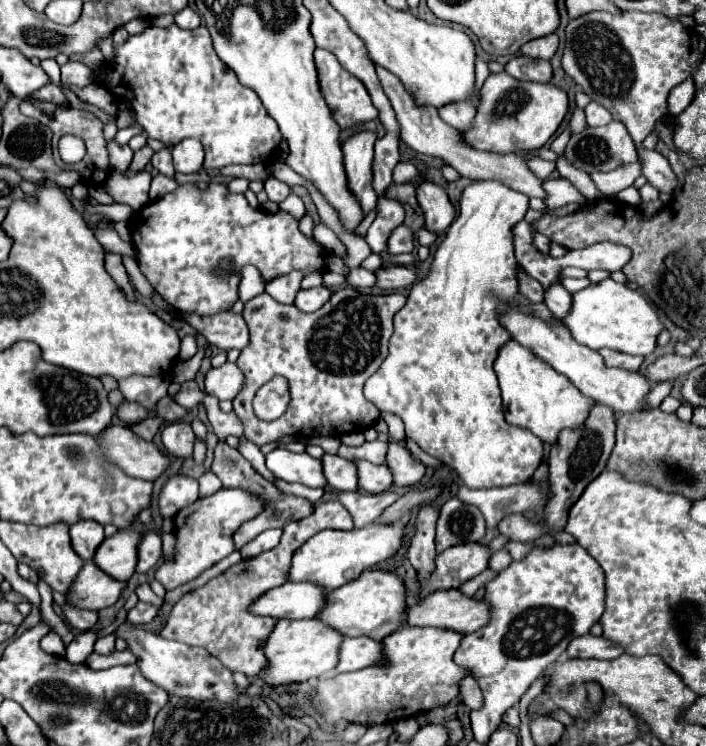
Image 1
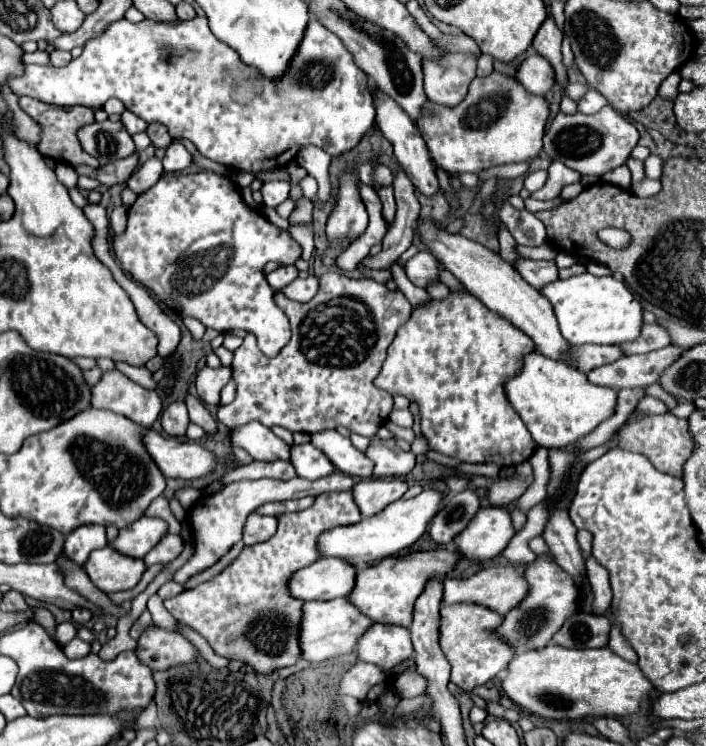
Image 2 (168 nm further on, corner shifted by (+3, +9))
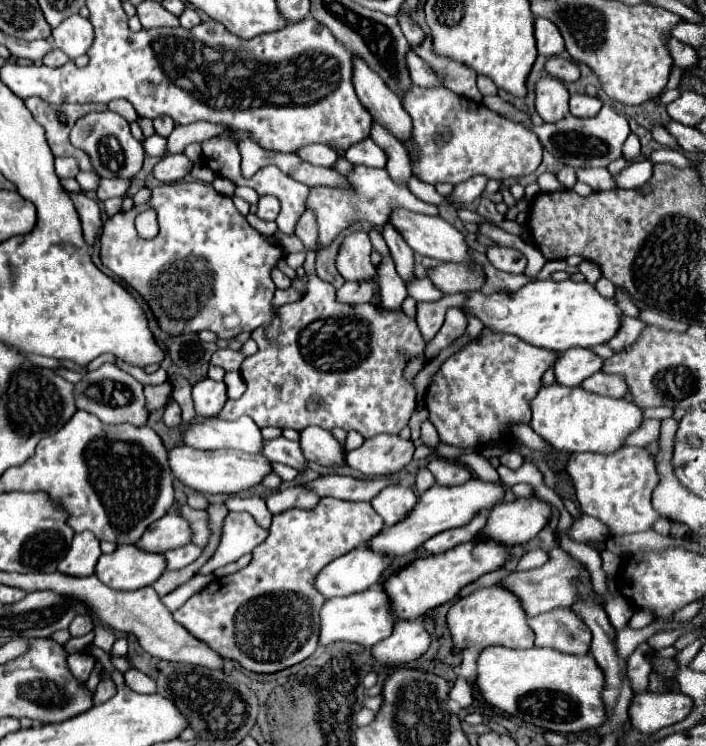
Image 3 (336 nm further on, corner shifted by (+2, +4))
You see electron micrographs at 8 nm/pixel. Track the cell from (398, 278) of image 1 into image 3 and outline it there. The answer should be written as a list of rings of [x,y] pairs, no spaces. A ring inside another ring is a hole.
[[[441,264],[435,268],[427,268],[427,278],[433,282],[437,290],[447,294],[479,290],[483,286],[483,276],[477,270],[467,270],[463,264]]]

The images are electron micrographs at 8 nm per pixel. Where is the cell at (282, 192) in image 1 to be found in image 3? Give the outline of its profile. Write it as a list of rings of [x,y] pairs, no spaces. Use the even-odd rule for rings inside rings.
[[[261,196],[259,198],[259,210],[257,210],[257,216],[263,218],[263,220],[275,220],[277,214],[279,214],[279,200],[275,200],[275,196]]]

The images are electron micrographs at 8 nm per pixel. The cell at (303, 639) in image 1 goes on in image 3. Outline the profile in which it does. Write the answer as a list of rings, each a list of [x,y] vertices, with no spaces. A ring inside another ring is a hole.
[[[379,584],[367,588],[365,592],[351,594],[345,598],[331,598],[325,600],[321,612],[321,630],[319,630],[319,646],[329,646],[335,642],[351,642],[365,648],[371,648],[379,640],[387,638],[393,630],[395,618],[389,610],[387,594]]]

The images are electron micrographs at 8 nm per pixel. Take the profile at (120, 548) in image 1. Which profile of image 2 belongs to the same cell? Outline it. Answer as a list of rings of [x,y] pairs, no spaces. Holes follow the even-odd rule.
[[[142,517],[134,521],[130,527],[122,529],[118,539],[114,539],[110,545],[114,545],[116,551],[122,551],[130,557],[144,557],[164,535],[168,533],[168,523],[158,517]]]

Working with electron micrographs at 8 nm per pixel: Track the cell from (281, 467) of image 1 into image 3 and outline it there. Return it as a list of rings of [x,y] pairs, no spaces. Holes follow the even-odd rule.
[[[249,416],[227,422],[221,418],[209,418],[203,424],[193,424],[183,430],[183,440],[187,446],[199,450],[211,450],[211,446],[241,450],[247,454],[263,454],[261,428],[253,424]]]

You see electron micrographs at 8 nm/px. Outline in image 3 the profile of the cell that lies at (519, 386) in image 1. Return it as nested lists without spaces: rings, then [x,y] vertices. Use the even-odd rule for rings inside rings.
[[[553,382],[549,386],[541,384],[537,396],[531,400],[531,428],[545,438],[553,448],[557,450],[567,450],[567,452],[599,452],[599,454],[611,454],[623,446],[623,440],[627,434],[631,434],[643,420],[641,410],[627,400],[617,400],[609,396],[599,396],[593,392],[587,392],[581,386],[563,386],[559,382]]]

